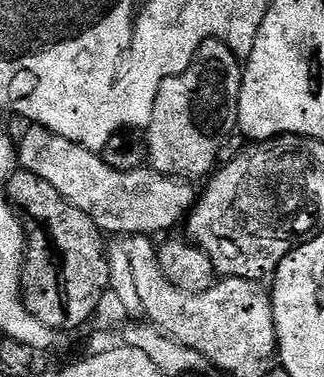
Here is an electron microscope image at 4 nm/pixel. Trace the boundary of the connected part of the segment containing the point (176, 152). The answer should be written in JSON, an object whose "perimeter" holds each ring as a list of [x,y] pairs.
{"perimeter":[[[209,39],[204,41],[204,45],[200,45],[192,65],[188,65],[182,75],[168,77],[168,81],[160,85],[156,93],[156,105],[152,105],[152,121],[144,131],[148,163],[153,170],[187,181],[198,181],[201,175],[209,176],[215,170],[219,162],[218,154],[221,153],[230,130],[235,130],[238,121],[238,98],[243,70],[238,56],[232,53],[232,49],[228,49],[226,43],[220,42],[219,39]]]}

